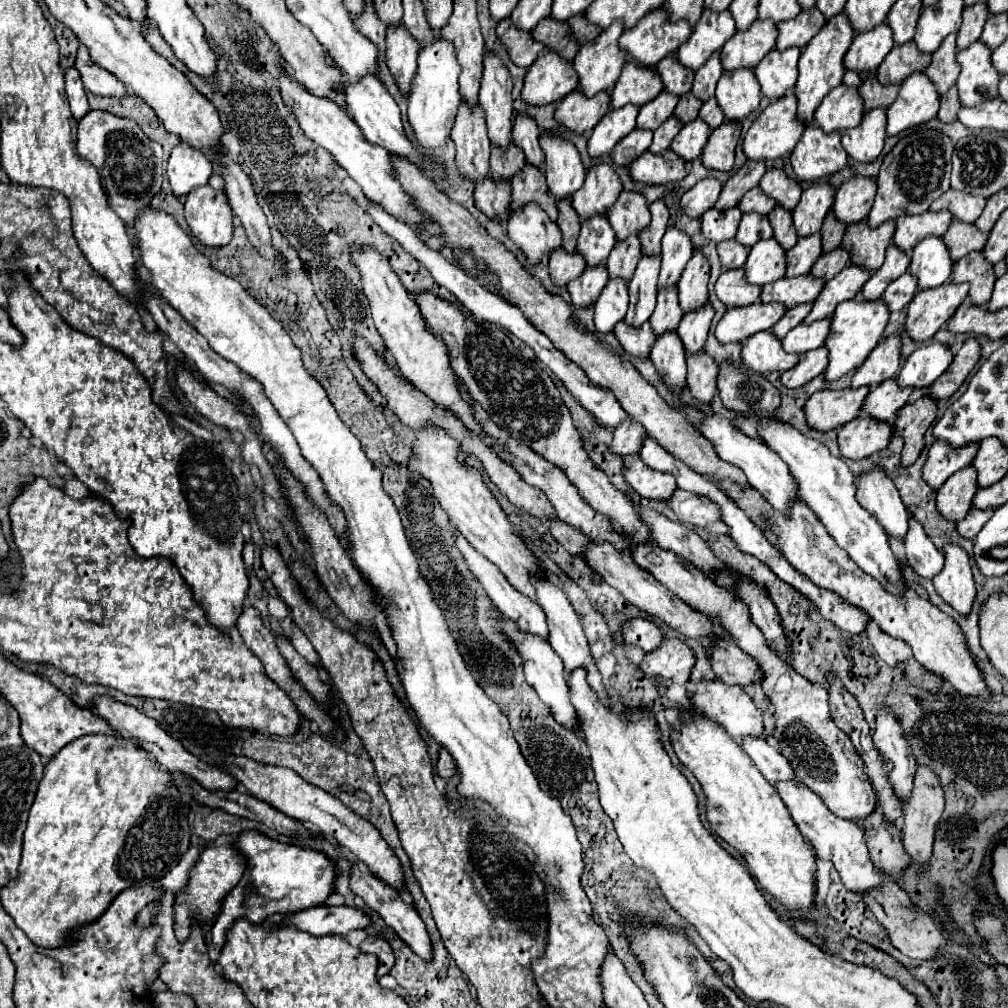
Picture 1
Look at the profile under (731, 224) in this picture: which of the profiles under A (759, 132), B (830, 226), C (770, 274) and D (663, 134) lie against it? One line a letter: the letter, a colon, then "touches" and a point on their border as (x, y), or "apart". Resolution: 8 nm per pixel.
A: apart
B: apart
C: apart
D: apart

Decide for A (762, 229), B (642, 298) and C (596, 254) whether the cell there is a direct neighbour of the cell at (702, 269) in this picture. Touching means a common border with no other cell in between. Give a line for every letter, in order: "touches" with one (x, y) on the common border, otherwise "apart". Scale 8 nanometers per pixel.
A: apart
B: apart
C: apart

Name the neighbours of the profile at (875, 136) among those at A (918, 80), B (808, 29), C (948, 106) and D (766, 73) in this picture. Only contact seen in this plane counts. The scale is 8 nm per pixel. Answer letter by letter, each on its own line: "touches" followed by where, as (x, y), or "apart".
A: touches (886, 122)
B: apart
C: apart
D: apart

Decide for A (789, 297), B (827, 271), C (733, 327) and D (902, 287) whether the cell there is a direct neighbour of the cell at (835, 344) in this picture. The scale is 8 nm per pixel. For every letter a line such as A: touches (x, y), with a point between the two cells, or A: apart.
A: apart
B: apart
C: apart
D: touches (885, 305)

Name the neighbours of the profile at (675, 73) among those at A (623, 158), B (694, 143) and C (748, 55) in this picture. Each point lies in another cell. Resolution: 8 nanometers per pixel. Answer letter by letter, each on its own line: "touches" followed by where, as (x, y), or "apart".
A: apart
B: apart
C: apart

